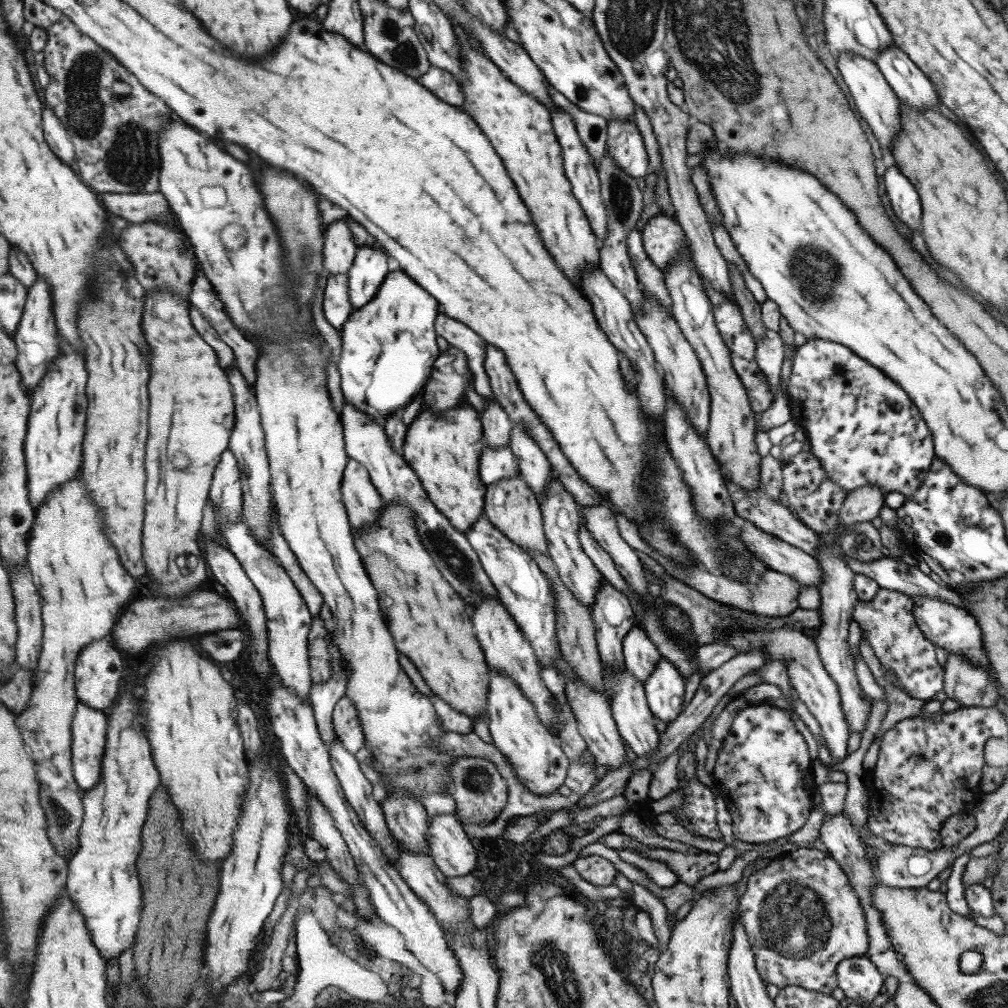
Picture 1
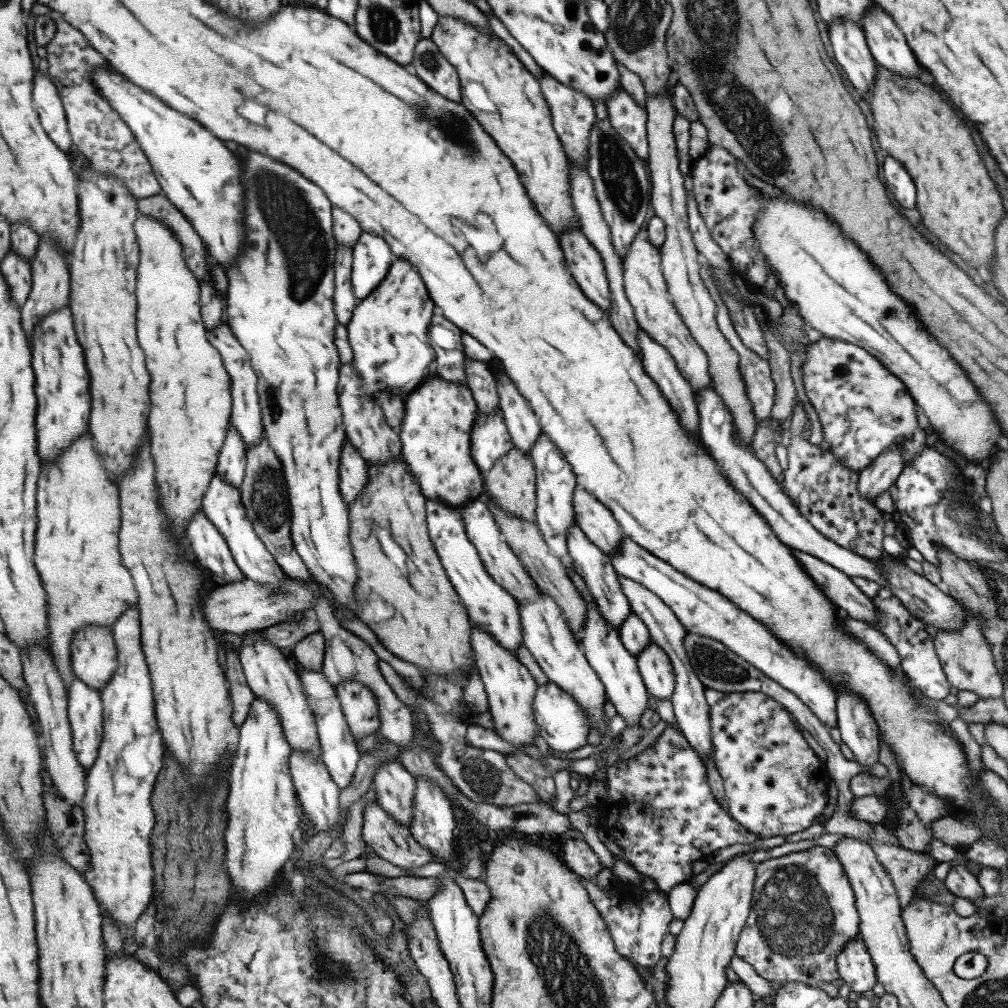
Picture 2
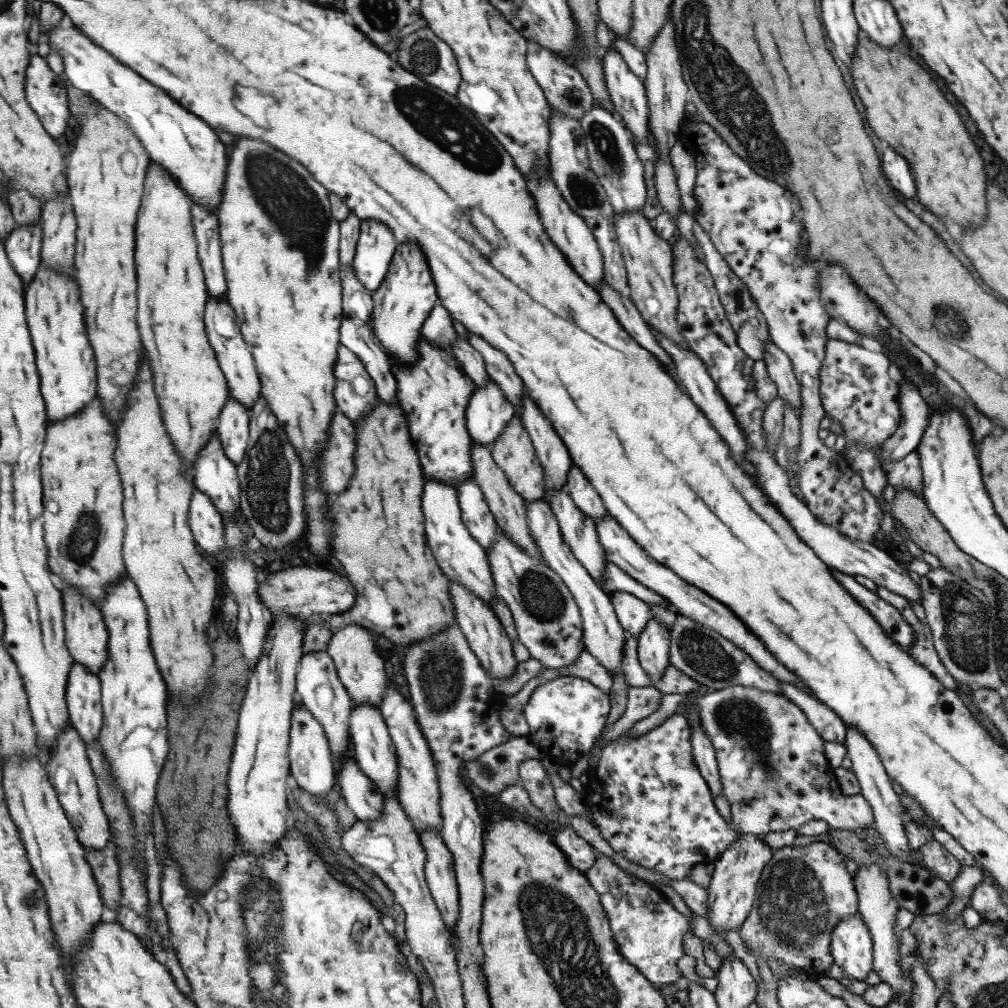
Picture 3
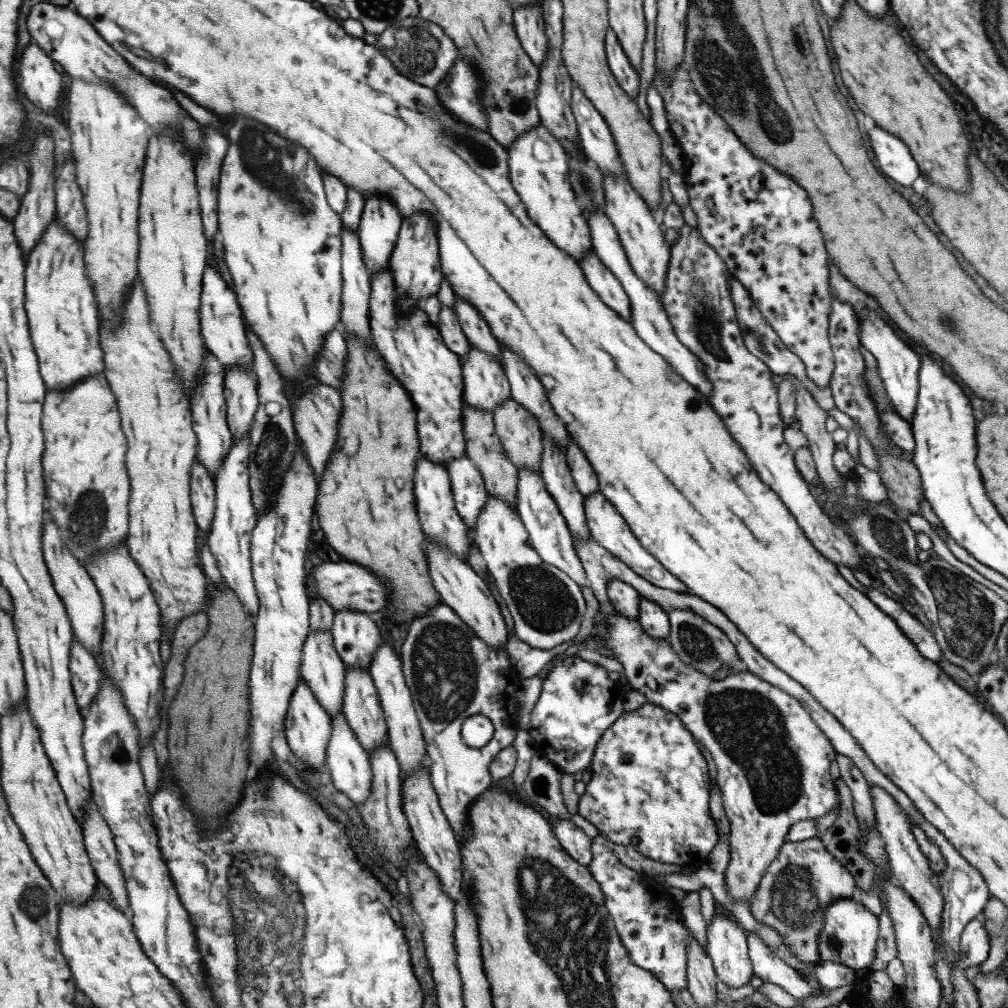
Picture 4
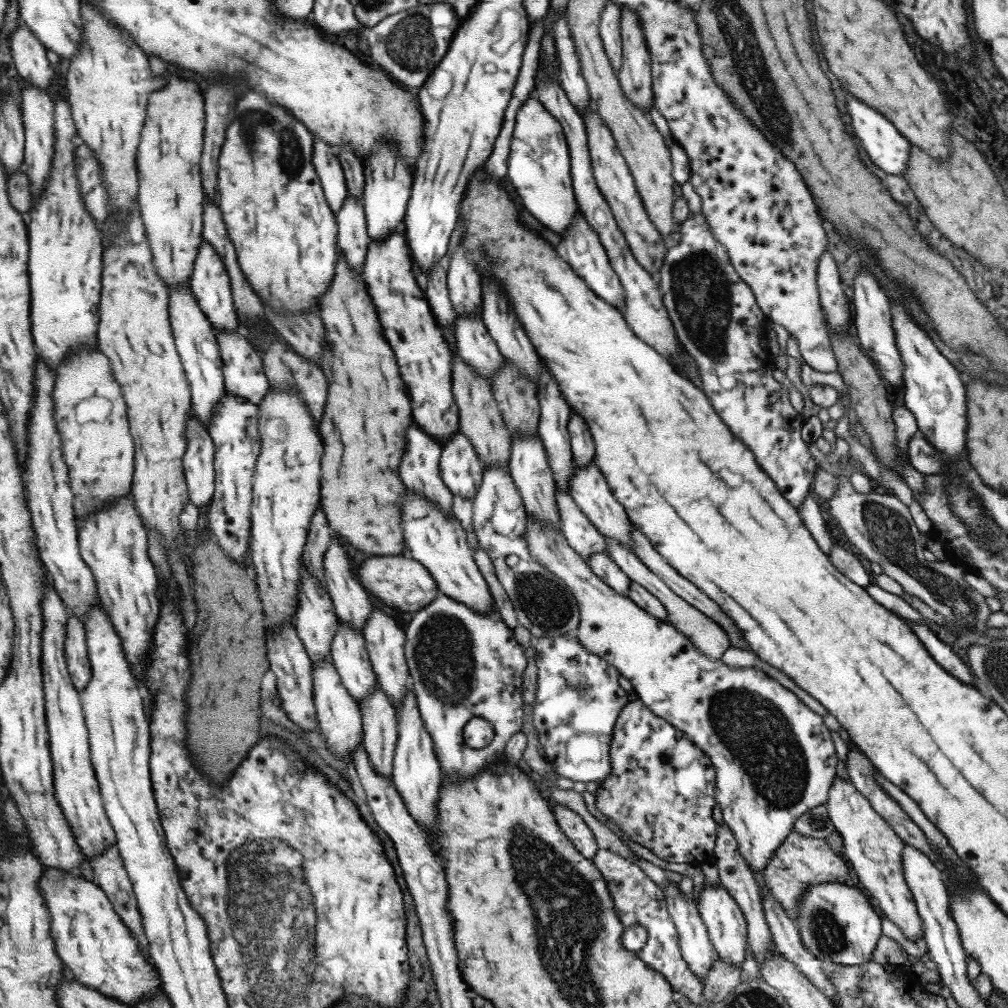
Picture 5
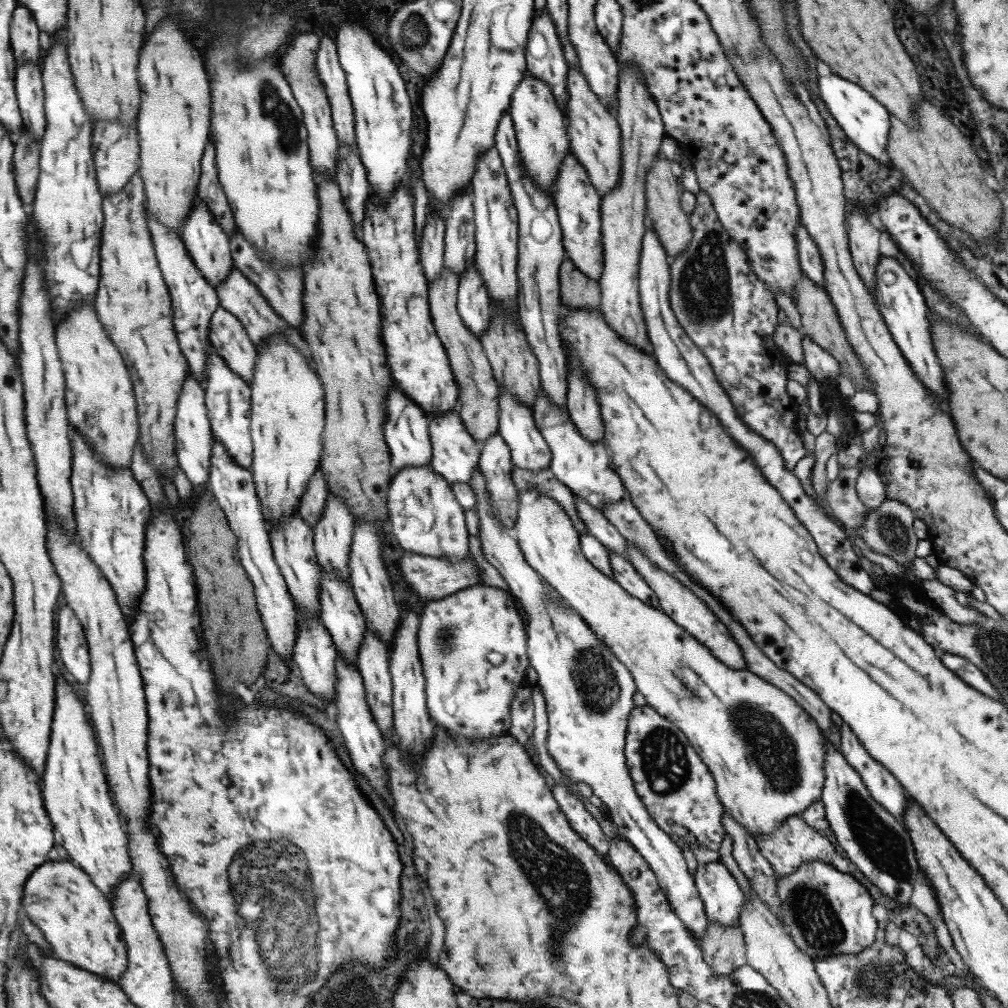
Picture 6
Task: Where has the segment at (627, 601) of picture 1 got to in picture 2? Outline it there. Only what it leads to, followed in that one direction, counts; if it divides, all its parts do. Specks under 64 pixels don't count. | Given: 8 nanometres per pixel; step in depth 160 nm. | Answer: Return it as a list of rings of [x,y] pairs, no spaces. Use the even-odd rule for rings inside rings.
[[[575,522],[565,536],[567,536],[565,546],[569,558],[571,558],[572,568],[585,583],[585,589],[587,589],[587,593],[591,595],[591,599],[595,601],[595,605],[597,605],[596,609],[601,615],[601,618],[603,618],[609,626],[618,629],[620,624],[623,624],[626,616],[630,615],[630,607],[625,595],[621,593],[621,587],[619,586],[616,573],[610,564],[609,557],[599,551],[595,545],[589,543],[589,540],[585,538],[585,534],[581,533],[581,530]]]

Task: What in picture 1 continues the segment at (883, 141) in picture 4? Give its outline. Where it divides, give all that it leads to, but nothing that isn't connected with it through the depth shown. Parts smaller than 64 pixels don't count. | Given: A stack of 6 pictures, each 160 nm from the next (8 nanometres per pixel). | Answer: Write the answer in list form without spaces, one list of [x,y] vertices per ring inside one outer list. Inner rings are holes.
[[[893,164],[885,169],[883,175],[885,196],[889,199],[891,210],[909,230],[919,230],[919,198],[913,186],[901,176],[899,169]]]

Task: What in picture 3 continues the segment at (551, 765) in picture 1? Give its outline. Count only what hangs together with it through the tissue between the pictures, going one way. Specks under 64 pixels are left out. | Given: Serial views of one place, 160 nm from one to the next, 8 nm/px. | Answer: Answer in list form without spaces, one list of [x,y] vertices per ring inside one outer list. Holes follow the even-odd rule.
[[[449,580],[448,592],[452,596],[452,605],[455,609],[455,623],[464,633],[473,654],[479,660],[479,665],[485,669],[485,673],[489,673],[489,678],[494,678],[496,681],[509,678],[515,672],[518,663],[511,652],[512,642],[505,635],[495,613],[489,608],[489,605],[485,605],[485,602],[477,599],[467,585]]]

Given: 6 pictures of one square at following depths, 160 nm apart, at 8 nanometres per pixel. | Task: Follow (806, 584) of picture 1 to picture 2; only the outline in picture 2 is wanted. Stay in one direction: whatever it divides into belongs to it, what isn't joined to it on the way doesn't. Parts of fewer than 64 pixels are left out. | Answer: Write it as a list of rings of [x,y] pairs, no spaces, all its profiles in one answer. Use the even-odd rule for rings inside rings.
[[[793,549],[793,557],[795,561],[799,561],[801,569],[805,569],[807,576],[818,584],[816,587],[821,589],[821,593],[825,593],[825,597],[831,599],[835,607],[845,610],[851,618],[876,628],[878,614],[874,610],[875,605],[859,591],[849,576],[804,552]]]

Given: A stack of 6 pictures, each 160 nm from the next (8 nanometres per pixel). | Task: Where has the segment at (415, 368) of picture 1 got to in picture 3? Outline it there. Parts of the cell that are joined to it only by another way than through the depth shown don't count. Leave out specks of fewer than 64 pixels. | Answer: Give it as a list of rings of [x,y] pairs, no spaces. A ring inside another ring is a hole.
[[[416,242],[399,243],[393,257],[388,276],[383,286],[373,292],[373,327],[380,345],[390,356],[390,360],[400,360],[400,364],[413,364],[418,359],[419,330],[435,304],[435,284],[432,280],[427,257]]]

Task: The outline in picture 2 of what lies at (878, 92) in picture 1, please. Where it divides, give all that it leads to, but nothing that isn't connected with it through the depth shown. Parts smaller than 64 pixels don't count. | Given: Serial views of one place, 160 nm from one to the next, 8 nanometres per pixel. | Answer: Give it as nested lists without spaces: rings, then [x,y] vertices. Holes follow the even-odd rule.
[[[836,18],[828,25],[833,60],[841,66],[849,84],[865,94],[875,81],[876,63],[867,49],[864,32],[850,20]]]

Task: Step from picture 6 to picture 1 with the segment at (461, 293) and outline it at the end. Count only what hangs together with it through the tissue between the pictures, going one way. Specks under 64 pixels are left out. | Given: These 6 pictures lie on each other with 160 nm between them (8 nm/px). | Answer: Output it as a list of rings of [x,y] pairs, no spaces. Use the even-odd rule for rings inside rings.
[[[484,445],[478,458],[478,475],[484,485],[512,478],[516,474],[518,474],[516,456],[507,446]]]

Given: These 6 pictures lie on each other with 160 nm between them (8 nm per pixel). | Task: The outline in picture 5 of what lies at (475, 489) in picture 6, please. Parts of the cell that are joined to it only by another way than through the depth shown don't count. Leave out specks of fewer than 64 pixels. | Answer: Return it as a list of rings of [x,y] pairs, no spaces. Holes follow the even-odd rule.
[[[542,636],[533,640],[534,661],[537,668],[537,689],[532,702],[532,725],[537,732],[543,754],[554,772],[573,782],[596,782],[599,786],[610,771],[609,745],[612,728],[619,711],[629,702],[627,693],[619,687],[617,677],[620,673],[607,665],[601,657],[587,652],[576,637]],[[669,883],[662,891],[668,915],[677,931],[682,959],[703,983],[706,974],[710,972],[712,962],[716,960],[716,954],[697,907],[689,895],[683,895],[677,889],[677,884]]]

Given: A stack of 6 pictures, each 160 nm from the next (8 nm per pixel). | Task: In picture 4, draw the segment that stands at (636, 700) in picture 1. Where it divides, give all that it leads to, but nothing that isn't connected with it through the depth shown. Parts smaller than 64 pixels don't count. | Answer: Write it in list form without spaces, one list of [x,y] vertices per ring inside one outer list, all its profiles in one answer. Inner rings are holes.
[[[524,466],[517,470],[516,513],[527,531],[531,547],[537,552],[541,561],[561,570],[579,586],[587,585],[585,573],[573,550],[569,529],[567,529],[566,522],[560,515],[557,505],[545,490],[539,470],[528,470]]]

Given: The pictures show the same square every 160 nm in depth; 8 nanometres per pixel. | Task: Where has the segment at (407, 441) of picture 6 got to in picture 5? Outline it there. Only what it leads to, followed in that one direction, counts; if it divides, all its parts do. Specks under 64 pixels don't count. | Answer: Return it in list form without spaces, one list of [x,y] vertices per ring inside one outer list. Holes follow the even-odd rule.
[[[413,422],[409,425],[408,431],[408,448],[405,453],[404,459],[400,464],[400,475],[406,484],[406,488],[415,489],[416,492],[424,493],[432,504],[436,504],[436,508],[440,508],[444,514],[451,513],[451,490],[445,486],[443,477],[440,475],[439,458],[441,445],[439,441],[433,440],[427,433],[419,429],[419,425]]]

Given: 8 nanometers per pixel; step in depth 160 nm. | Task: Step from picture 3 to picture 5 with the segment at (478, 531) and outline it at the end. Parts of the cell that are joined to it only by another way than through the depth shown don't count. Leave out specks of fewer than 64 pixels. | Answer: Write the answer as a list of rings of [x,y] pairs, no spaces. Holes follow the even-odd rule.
[[[460,431],[441,443],[439,467],[445,486],[455,496],[474,497],[482,481],[483,466],[471,443]]]

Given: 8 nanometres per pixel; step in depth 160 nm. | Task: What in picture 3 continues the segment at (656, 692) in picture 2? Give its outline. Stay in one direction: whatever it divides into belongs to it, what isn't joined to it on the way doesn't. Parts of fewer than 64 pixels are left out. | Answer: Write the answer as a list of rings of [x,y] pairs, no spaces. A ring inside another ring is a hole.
[[[650,616],[636,640],[637,660],[645,675],[650,678],[663,676],[665,669],[670,666],[668,664],[670,634],[666,627]]]

